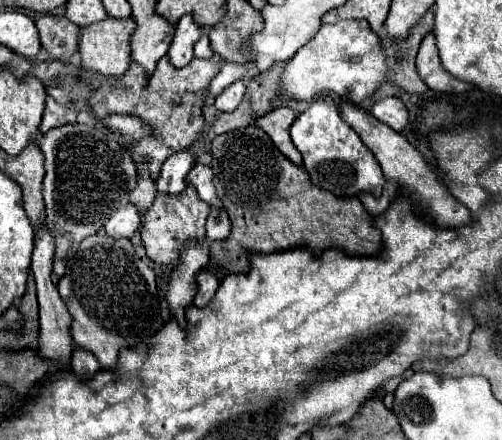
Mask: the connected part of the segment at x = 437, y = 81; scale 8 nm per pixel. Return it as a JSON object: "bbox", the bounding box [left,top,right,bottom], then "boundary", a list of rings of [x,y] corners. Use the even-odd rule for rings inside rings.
{"bbox":[416,33,470,93],"boundary":[[[428,33],[422,39],[422,45],[418,49],[418,59],[416,67],[424,83],[440,93],[464,93],[470,89],[470,83],[464,83],[460,79],[454,79],[440,63],[438,57],[438,47],[436,47],[436,37],[434,33]]]}

